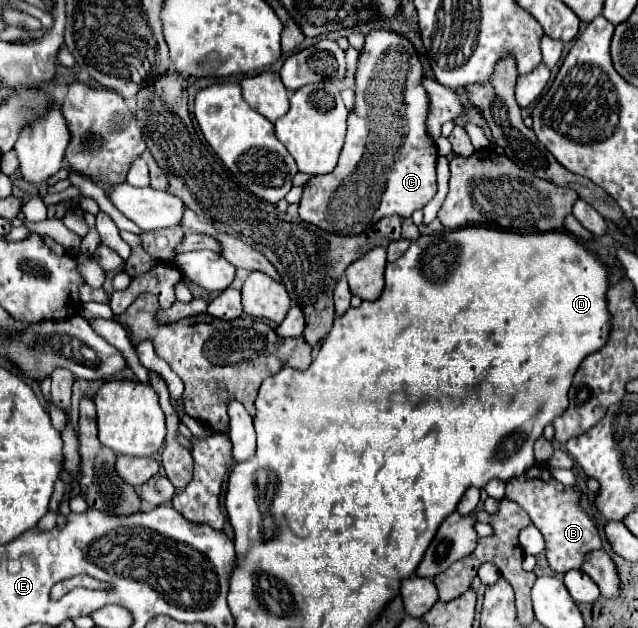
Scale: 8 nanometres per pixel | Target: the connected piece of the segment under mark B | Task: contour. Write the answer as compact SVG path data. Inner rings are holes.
M533 465L523 475L509 479L505 497L519 503L529 513L533 525L543 533L545 557L547 557L549 567L555 573L565 575L571 569L581 569L581 563L585 561L587 553L603 549L603 543L601 543L595 523L591 521L591 517L583 511L583 507L579 503L581 487L559 483L549 473L547 467Z

